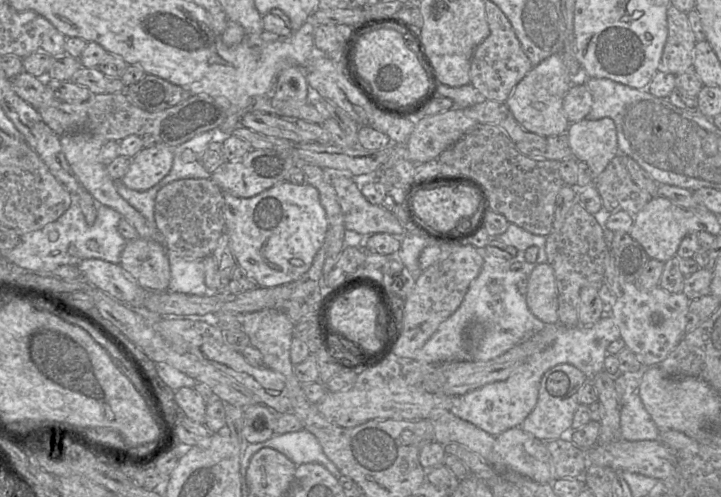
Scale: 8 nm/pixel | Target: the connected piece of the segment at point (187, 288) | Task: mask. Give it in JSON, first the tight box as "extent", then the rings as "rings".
{"extent":[167,250,209,296],"rings":[[[167,250],[171,279],[168,291],[204,296],[209,293],[201,259],[187,259]]]}

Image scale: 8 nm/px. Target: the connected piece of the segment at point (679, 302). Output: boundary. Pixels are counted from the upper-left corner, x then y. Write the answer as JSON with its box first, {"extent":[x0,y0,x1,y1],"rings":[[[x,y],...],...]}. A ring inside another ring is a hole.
{"extent":[604,251,691,367],"rings":[[[610,251],[604,262],[604,283],[614,295],[616,301],[610,315],[620,329],[621,338],[638,360],[648,367],[657,366],[676,348],[687,333],[688,312],[691,300],[684,293],[671,293],[657,287],[649,291],[639,290],[634,283],[627,282],[617,272]]]}

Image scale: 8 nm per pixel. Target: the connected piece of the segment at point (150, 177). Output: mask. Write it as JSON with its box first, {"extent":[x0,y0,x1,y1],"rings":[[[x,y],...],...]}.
{"extent":[120,144,172,191],"rings":[[[161,144],[143,148],[131,159],[130,167],[120,181],[130,189],[145,191],[158,184],[169,173],[172,164],[172,147]]]}

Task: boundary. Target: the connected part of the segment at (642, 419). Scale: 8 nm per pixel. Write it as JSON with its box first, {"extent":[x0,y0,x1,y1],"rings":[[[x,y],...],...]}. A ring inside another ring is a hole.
{"extent":[619,392,660,441],"rings":[[[634,392],[624,404],[620,404],[619,438],[627,441],[660,440],[660,430],[646,411],[639,395]]]}

